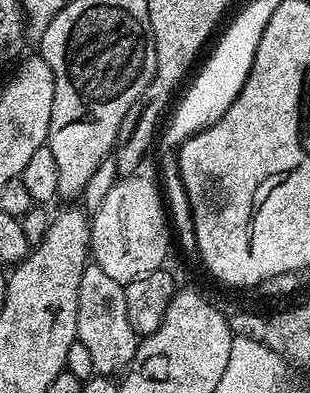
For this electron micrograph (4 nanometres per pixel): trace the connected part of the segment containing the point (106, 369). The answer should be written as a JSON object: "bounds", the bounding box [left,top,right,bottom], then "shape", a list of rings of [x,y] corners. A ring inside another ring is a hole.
{"bounds":[76,265,138,377],"shape":[[[95,265],[85,267],[80,278],[76,338],[86,345],[95,374],[100,377],[119,376],[131,367],[136,356],[138,336],[130,325],[130,317],[126,317],[124,284],[114,281],[114,277],[102,273],[102,269]]]}

